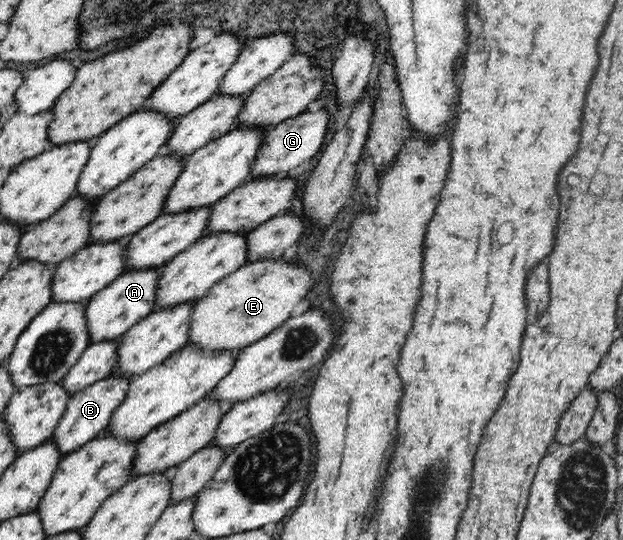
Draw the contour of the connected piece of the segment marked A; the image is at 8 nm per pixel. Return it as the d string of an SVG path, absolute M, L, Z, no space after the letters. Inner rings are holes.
M162 267L127 268L114 283L107 285L88 301L87 322L89 322L90 341L109 341L123 337L131 326L139 323L156 311L158 288L162 279Z

